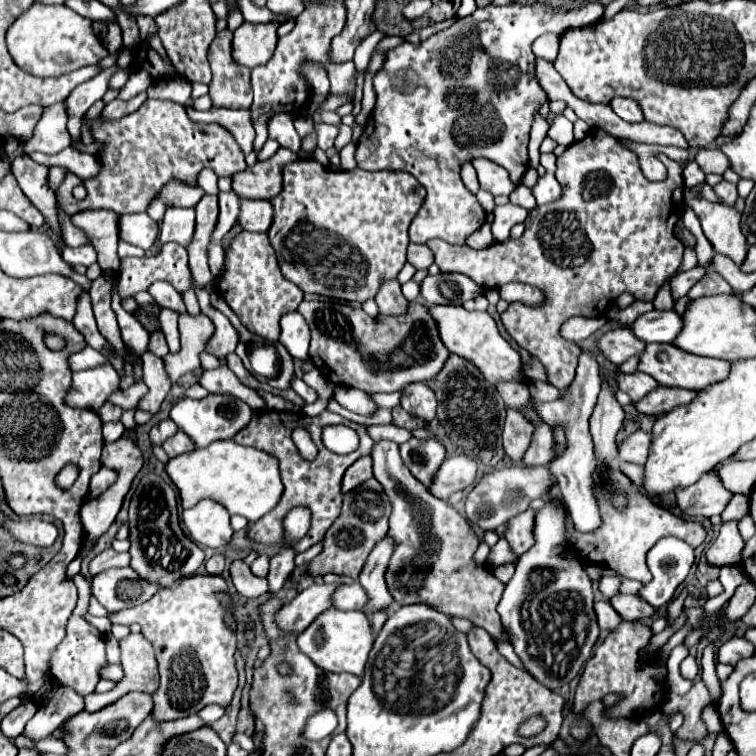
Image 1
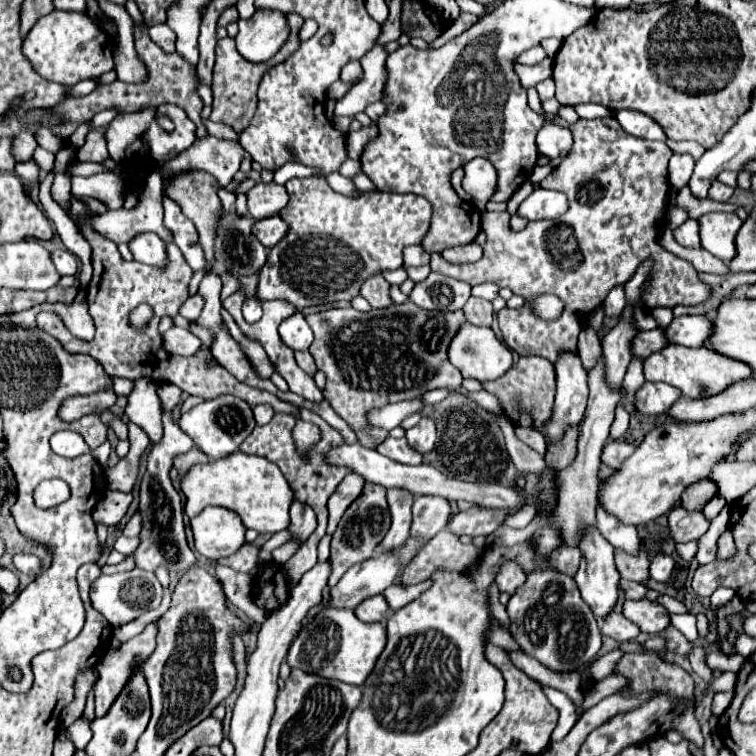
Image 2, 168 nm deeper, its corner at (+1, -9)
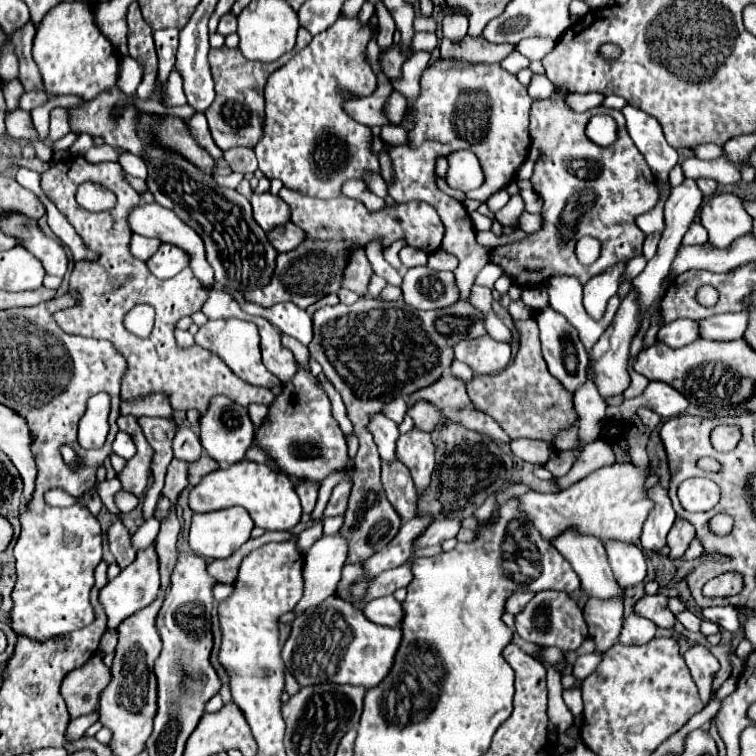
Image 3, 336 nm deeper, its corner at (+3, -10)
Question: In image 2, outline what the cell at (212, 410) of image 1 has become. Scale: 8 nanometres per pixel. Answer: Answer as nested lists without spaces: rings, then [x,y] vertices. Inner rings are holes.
[[[223,395],[223,397],[211,399],[211,401],[203,401],[201,405],[183,413],[181,419],[179,419],[179,427],[193,439],[193,443],[209,459],[221,459],[221,457],[227,457],[227,455],[231,455],[233,451],[239,449],[239,445],[255,429],[255,419],[253,419],[251,407],[243,399]]]

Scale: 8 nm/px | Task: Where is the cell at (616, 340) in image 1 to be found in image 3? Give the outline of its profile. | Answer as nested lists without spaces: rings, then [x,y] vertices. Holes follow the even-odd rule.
[[[675,320],[671,324],[665,324],[661,326],[659,330],[659,336],[657,336],[661,342],[665,342],[667,346],[671,348],[681,348],[681,346],[687,346],[695,340],[701,338],[701,330],[699,330],[699,322],[697,320]]]

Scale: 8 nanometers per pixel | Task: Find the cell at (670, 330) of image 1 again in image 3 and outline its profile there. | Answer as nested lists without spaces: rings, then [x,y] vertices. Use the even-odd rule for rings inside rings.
[[[747,312],[717,314],[717,316],[701,320],[699,324],[701,324],[701,338],[735,340],[735,338],[743,338],[749,324],[749,314]]]

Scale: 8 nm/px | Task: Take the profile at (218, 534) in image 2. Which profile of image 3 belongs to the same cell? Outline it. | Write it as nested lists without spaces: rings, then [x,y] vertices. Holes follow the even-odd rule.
[[[243,508],[193,514],[189,544],[203,558],[229,558],[249,540],[253,526],[251,516]]]

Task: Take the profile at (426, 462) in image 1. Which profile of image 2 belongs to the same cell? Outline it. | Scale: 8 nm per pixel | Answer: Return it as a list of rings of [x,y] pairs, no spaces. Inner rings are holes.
[[[387,437],[379,445],[379,453],[387,455],[389,459],[393,459],[397,463],[407,463],[407,465],[419,465],[419,463],[423,463],[423,455],[417,453],[417,449],[413,449],[411,445],[407,445],[405,439]]]

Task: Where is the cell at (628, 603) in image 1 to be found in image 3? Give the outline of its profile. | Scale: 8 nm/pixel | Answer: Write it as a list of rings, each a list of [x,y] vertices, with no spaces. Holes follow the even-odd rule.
[[[653,594],[653,596],[645,596],[635,604],[635,612],[651,618],[659,628],[673,628],[677,618],[675,614],[667,608],[667,596],[665,594]]]

